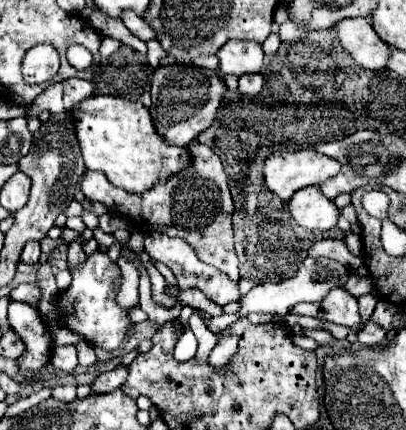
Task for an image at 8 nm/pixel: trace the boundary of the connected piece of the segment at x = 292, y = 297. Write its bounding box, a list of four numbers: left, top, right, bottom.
[238,257,350,317]

